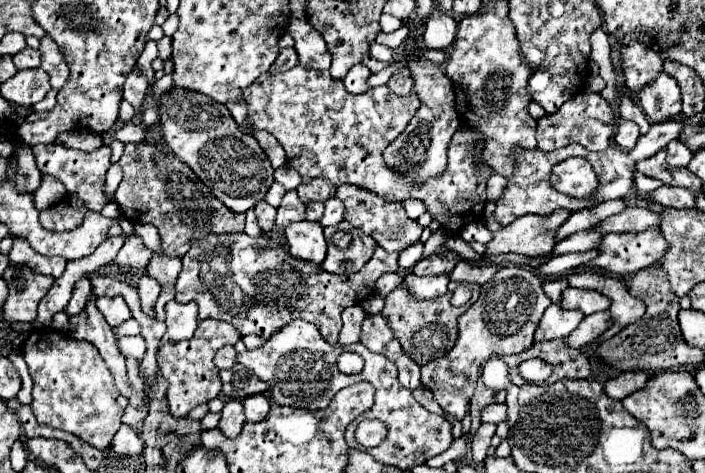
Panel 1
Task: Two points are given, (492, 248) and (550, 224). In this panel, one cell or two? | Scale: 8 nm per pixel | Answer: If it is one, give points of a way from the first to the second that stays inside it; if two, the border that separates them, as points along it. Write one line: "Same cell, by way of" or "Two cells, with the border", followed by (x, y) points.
Same cell, by way of (521, 238)

